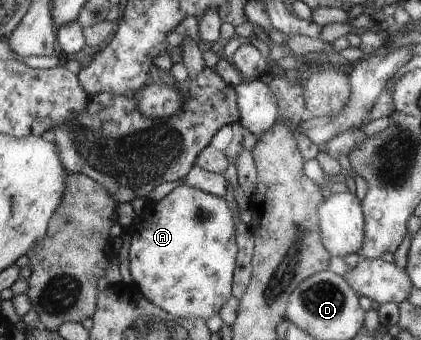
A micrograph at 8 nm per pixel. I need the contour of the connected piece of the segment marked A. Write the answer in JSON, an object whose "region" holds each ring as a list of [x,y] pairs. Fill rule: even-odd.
{"region":[[[183,184],[160,201],[147,200],[144,211],[136,216],[128,232],[132,236],[128,255],[132,283],[146,299],[178,318],[205,318],[212,317],[212,313],[220,313],[230,299],[238,253],[234,213],[226,198]]]}

